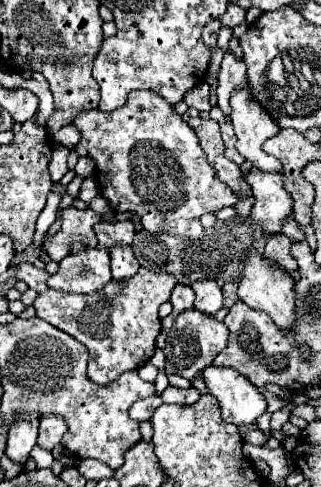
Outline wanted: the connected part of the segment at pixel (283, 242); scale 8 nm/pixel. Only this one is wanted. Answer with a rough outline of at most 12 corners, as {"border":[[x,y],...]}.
{"border":[[281,233],[267,237],[265,257],[287,273],[297,269],[291,239]]}

